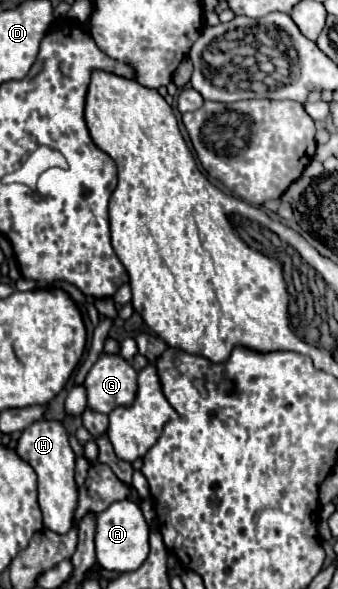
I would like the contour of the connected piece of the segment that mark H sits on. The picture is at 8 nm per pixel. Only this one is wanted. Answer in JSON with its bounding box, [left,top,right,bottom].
[17,420,77,534]

